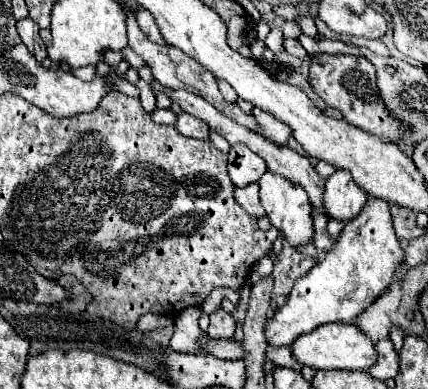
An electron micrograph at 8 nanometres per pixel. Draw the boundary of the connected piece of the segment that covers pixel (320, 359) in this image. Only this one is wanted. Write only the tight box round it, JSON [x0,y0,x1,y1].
[291,323,375,371]

